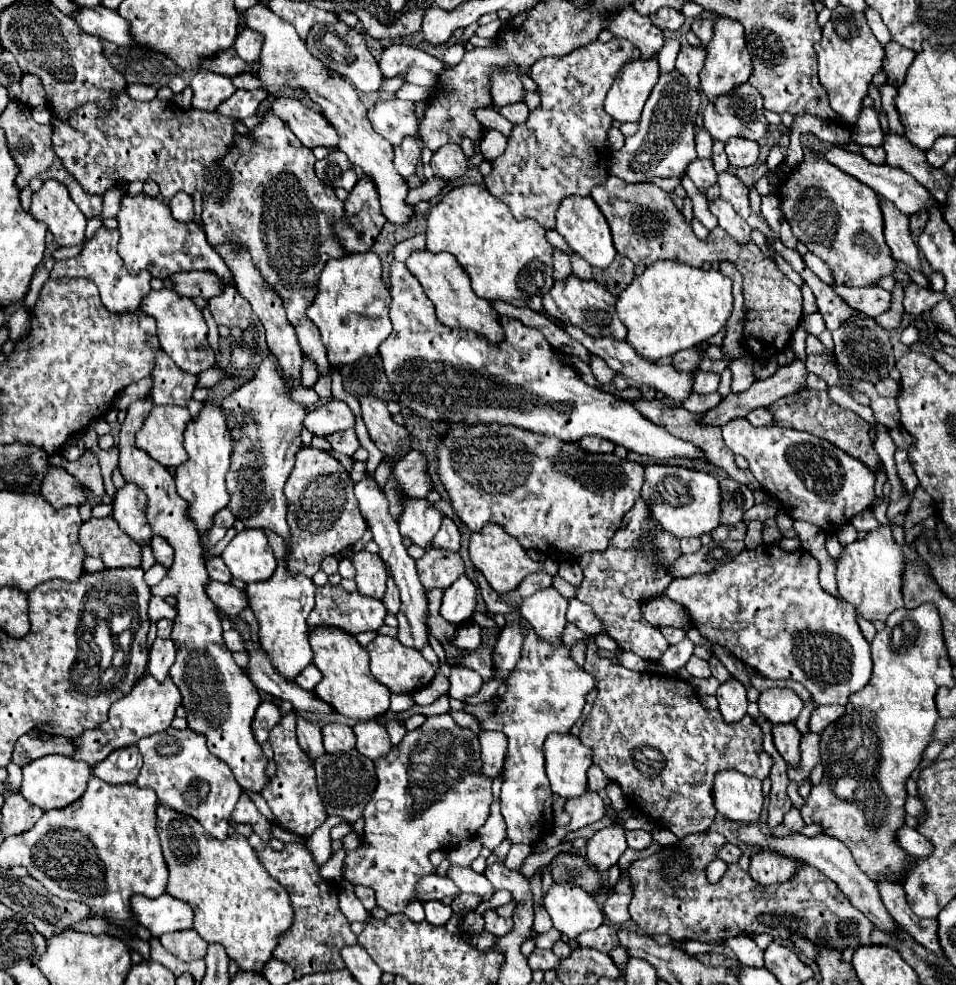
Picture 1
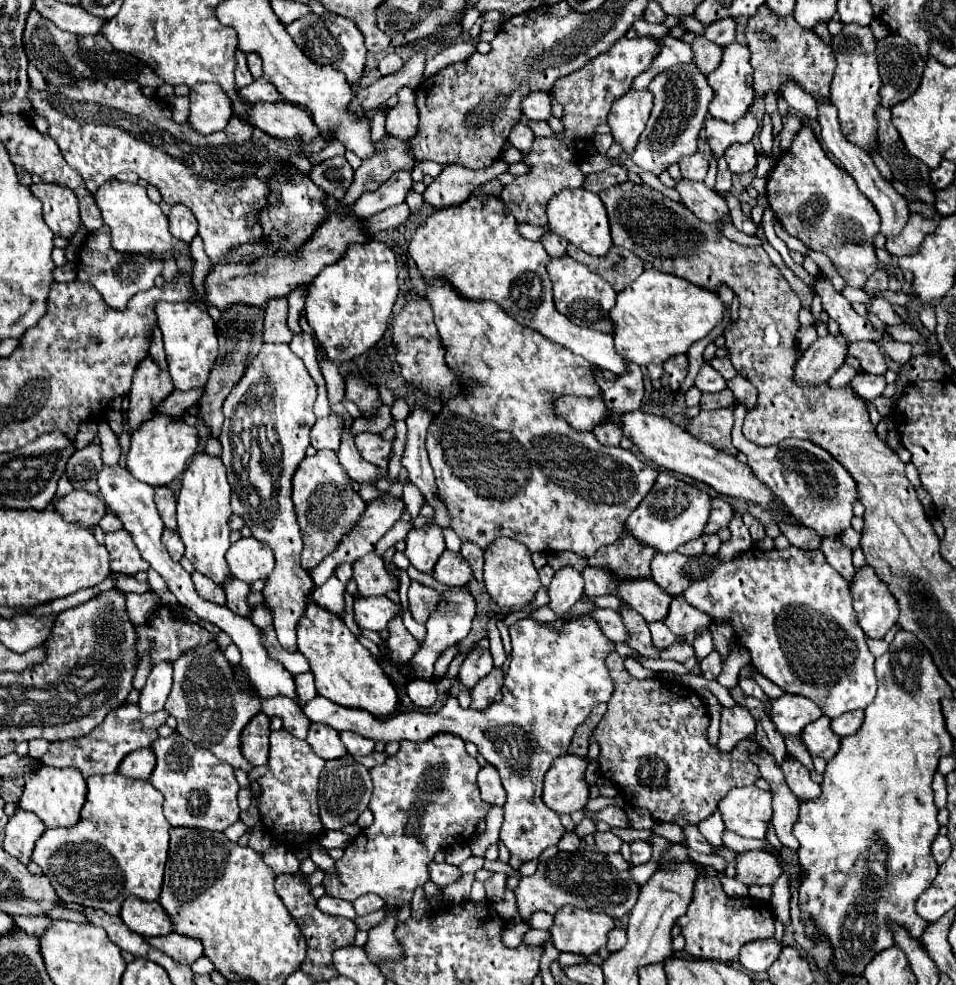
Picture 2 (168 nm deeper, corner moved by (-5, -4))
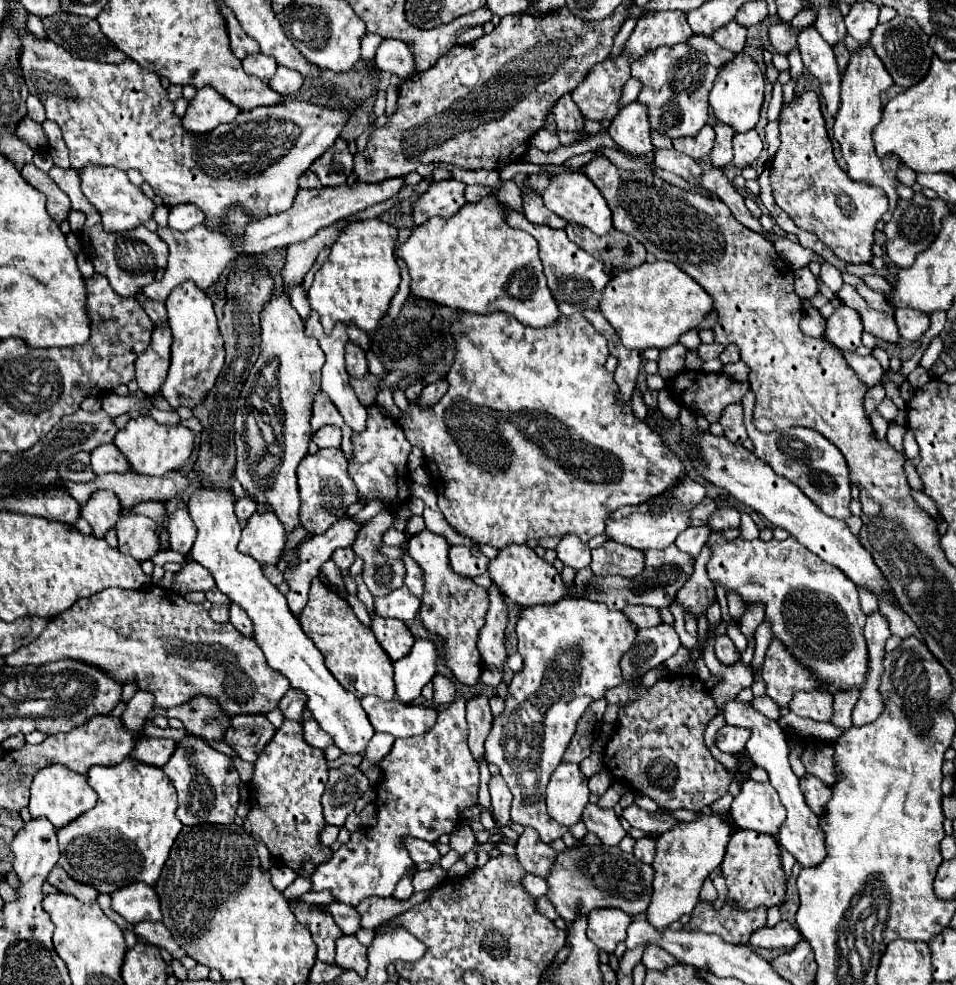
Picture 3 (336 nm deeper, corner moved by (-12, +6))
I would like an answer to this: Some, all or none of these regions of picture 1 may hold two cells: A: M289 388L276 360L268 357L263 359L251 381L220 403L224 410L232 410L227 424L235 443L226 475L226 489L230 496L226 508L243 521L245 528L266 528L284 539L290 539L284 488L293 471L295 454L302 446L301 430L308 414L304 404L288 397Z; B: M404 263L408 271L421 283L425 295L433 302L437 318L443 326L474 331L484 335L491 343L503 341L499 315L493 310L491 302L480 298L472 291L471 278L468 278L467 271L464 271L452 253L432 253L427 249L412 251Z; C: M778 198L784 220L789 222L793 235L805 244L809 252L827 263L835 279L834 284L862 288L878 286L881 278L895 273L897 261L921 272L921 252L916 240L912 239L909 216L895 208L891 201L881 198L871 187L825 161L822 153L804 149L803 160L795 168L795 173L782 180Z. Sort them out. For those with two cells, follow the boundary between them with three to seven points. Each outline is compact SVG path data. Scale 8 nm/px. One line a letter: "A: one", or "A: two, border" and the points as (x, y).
A: one
B: one
C: two, border (882, 198), (879, 209), (883, 218), (884, 240), (896, 261)

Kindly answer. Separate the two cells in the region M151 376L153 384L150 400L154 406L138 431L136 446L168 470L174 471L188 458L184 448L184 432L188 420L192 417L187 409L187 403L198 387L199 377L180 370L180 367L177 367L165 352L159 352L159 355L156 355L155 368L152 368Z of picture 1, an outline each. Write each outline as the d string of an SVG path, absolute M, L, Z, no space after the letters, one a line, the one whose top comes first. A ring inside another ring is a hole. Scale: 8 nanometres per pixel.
M165 352L156 355L151 376L153 384L150 400L154 406L187 406L199 382L197 375L180 370Z
M153 406L136 436L136 446L161 463L168 470L176 470L187 461L188 455L184 448L184 432L188 420L192 419L187 406Z

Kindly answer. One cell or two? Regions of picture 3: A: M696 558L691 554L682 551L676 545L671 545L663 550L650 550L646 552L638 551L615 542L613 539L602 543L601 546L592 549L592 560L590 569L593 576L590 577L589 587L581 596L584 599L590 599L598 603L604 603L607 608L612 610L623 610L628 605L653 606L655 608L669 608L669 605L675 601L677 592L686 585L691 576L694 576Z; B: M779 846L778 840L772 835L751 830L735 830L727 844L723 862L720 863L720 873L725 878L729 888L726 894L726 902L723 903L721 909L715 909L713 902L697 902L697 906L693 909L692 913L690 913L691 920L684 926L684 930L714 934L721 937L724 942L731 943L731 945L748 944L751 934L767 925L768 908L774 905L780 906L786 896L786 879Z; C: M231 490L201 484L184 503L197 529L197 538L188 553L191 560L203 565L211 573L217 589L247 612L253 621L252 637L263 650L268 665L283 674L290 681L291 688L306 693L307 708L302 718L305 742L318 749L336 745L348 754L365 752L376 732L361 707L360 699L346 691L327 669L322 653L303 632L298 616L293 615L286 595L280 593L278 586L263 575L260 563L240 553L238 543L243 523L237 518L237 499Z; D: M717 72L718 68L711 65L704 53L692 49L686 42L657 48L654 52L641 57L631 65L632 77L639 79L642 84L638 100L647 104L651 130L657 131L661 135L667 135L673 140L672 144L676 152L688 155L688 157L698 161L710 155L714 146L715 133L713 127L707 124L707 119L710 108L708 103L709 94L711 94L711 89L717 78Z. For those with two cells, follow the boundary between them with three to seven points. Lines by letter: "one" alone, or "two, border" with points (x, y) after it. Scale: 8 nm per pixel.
A: two, border (644, 552), (644, 569), (639, 575), (628, 578), (620, 575), (593, 574)
B: two, border (726, 902), (728, 901), (736, 907), (745, 909), (761, 905), (767, 908)
C: two, border (305, 708), (310, 711), (318, 724), (332, 738), (334, 744)
D: two, border (706, 124), (693, 136), (682, 136), (672, 139)

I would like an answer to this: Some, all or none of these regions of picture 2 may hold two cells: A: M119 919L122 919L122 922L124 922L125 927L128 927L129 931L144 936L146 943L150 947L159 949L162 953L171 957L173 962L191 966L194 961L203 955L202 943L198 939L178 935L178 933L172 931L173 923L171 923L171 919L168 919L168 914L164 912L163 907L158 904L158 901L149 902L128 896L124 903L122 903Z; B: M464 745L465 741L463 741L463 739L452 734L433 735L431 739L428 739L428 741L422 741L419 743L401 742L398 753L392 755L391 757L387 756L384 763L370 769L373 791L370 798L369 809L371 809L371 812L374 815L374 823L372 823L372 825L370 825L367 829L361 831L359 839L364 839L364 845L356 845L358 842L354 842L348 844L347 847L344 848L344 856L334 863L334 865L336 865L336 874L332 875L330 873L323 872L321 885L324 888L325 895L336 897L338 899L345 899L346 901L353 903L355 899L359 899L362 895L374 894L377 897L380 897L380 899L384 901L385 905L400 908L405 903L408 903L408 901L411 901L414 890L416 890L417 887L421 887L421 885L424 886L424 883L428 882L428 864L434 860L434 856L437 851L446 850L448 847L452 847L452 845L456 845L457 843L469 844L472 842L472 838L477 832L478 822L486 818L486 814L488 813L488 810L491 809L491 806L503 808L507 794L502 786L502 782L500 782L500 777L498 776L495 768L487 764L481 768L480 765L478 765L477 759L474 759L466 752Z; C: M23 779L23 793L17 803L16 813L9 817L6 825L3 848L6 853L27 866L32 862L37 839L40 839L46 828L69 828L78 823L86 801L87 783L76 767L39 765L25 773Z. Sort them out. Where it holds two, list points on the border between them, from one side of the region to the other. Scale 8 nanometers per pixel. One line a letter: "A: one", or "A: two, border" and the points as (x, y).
A: two, border (173, 932), (159, 935), (145, 938)
B: two, border (480, 767), (476, 776), (479, 795), (491, 805)
C: two, border (18, 808), (34, 813), (46, 827)

